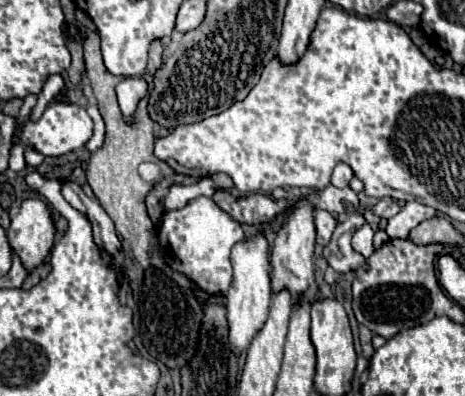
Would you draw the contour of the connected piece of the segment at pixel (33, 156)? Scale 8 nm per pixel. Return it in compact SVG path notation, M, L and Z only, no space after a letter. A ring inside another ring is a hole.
M25 146L25 162L27 162L31 168L37 168L44 159L44 155L37 152L33 146Z

